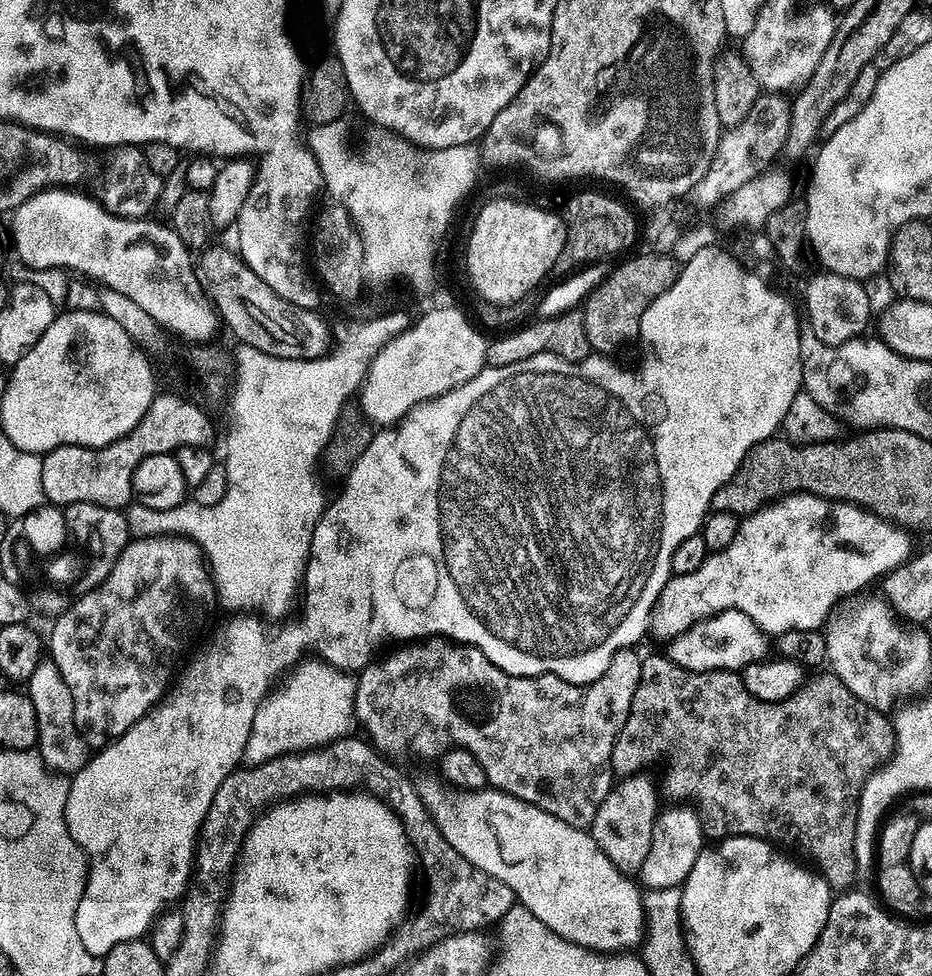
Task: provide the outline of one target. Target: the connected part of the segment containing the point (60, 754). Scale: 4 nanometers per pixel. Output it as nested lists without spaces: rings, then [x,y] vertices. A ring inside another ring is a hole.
[[[51,662],[40,663],[38,670],[34,670],[34,674],[30,674],[26,681],[26,694],[30,702],[34,702],[38,718],[36,743],[44,765],[56,774],[75,774],[82,771],[90,759],[89,741],[76,722],[74,698],[70,696],[70,686],[66,686],[58,666]]]

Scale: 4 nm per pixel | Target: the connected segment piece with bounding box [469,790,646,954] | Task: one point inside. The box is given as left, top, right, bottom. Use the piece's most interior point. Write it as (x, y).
(559, 872)

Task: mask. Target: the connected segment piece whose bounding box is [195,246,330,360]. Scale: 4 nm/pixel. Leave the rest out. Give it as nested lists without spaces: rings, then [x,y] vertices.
[[[209,246],[199,253],[195,261],[196,277],[205,296],[215,308],[223,327],[225,324],[237,336],[240,344],[248,344],[251,348],[257,348],[266,354],[287,360],[313,360],[329,351],[330,328],[327,323],[324,325],[319,311],[294,306],[294,302],[286,302],[286,298],[278,298],[278,294],[274,294],[274,290],[270,290],[270,286],[266,286],[266,282],[262,282],[262,278],[258,278],[258,274],[250,270],[250,266],[246,266],[239,251],[232,249],[231,252],[228,248],[216,247]]]

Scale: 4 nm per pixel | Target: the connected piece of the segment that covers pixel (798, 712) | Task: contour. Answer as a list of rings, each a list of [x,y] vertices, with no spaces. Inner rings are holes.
[[[660,654],[660,656],[647,656],[643,657],[644,665],[642,666],[642,678],[640,679],[640,686],[636,691],[634,696],[634,702],[630,708],[630,714],[626,718],[626,722],[622,726],[622,730],[618,734],[618,738],[614,742],[614,750],[612,751],[612,771],[613,773],[619,774],[621,777],[630,776],[633,774],[640,774],[645,771],[644,768],[647,764],[652,764],[655,760],[660,760],[663,756],[668,756],[671,752],[677,752],[680,755],[680,768],[676,768],[672,772],[672,776],[676,779],[676,792],[680,795],[680,798],[688,798],[684,796],[698,796],[702,803],[708,804],[708,816],[707,819],[710,821],[712,819],[712,824],[714,827],[720,831],[720,834],[727,834],[730,836],[756,836],[759,840],[766,840],[771,842],[776,846],[783,846],[785,849],[788,848],[797,848],[800,852],[805,852],[806,855],[809,856],[810,859],[813,860],[811,863],[815,865],[818,869],[821,876],[827,880],[829,886],[831,886],[834,890],[848,890],[853,887],[852,884],[856,880],[856,856],[852,853],[852,848],[855,849],[857,847],[856,843],[856,810],[860,806],[860,792],[864,788],[864,784],[868,781],[868,776],[871,775],[872,772],[876,771],[877,768],[880,767],[881,764],[884,763],[885,760],[888,759],[889,756],[892,755],[895,747],[896,747],[896,734],[894,731],[894,724],[891,719],[888,720],[884,717],[885,713],[881,711],[879,708],[872,708],[866,702],[862,702],[857,696],[851,692],[845,686],[845,684],[838,679],[838,677],[833,676],[831,674],[826,674],[822,680],[816,680],[813,682],[805,683],[804,687],[800,688],[793,696],[790,698],[786,698],[785,700],[779,700],[778,702],[766,702],[765,700],[760,700],[754,694],[750,694],[750,690],[746,690],[746,686],[744,685],[743,675],[739,671],[729,670],[723,668],[722,670],[710,670],[709,672],[691,672],[690,670],[686,670],[682,666],[678,666],[674,663],[674,661],[669,660],[667,655]]]

